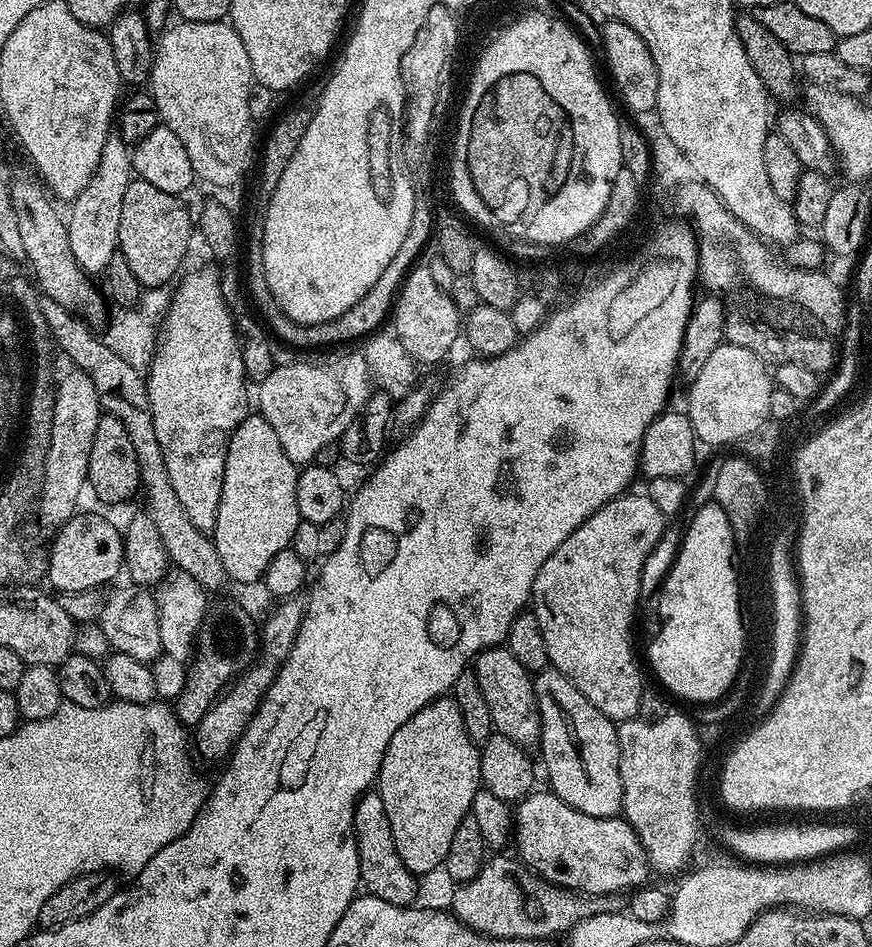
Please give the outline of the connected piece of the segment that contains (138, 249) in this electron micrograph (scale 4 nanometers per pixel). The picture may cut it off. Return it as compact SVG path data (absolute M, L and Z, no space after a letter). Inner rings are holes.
M134 178L126 186L126 194L122 194L122 218L118 221L116 239L118 252L126 258L134 278L145 289L169 283L168 279L179 270L188 252L192 234L194 238L194 216L182 201L180 196L166 194L166 190L158 190L158 186L150 186L150 182L139 178Z

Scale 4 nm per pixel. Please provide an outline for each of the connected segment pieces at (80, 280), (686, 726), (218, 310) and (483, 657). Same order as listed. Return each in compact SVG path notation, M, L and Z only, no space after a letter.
M16 178L11 181L9 190L14 209L18 214L19 233L22 234L23 249L26 250L26 264L30 269L31 279L33 281L36 279L37 289L41 293L50 295L76 316L87 321L89 325L97 326L96 324L104 320L105 297L102 292L100 297L99 290L88 281L91 280L89 273L80 268L78 262L74 262L65 217L56 213L57 205L49 199L45 189L37 184L32 180Z
M669 714L658 722L646 722L639 718L623 721L618 728L620 743L620 773L624 791L623 819L638 834L648 855L651 871L676 872L688 860L696 844L696 831L700 828L700 816L696 813L696 775L700 772L702 745L697 725L684 716Z
M215 267L196 268L177 288L171 293L171 300L168 303L167 311L162 317L162 323L158 328L158 339L155 341L155 352L152 354L151 363L146 369L146 381L148 388L149 406L152 408L152 420L154 433L158 438L162 454L165 456L166 470L169 471L170 482L173 484L174 492L178 501L185 508L190 522L194 524L198 531L210 534L216 525L218 518L218 502L222 498L222 478L226 470L226 450L232 437L232 432L238 424L249 415L248 408L248 388L249 381L245 377L243 364L243 350L241 348L241 338L237 335L236 321L229 311L229 306L223 300L222 286L220 285L220 273Z
M507 646L484 649L475 657L474 671L478 686L482 686L482 694L486 694L486 703L490 706L493 729L522 749L535 749L540 743L540 711L533 673L525 670Z

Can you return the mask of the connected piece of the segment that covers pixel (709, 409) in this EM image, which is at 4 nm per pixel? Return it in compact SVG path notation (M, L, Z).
M723 343L710 354L710 359L698 370L698 378L690 381L692 388L688 392L688 405L686 411L690 422L696 431L696 439L701 445L704 444L732 444L744 441L748 435L761 426L764 420L769 419L770 394L774 387L770 368L759 356L755 356L748 348L737 344Z

